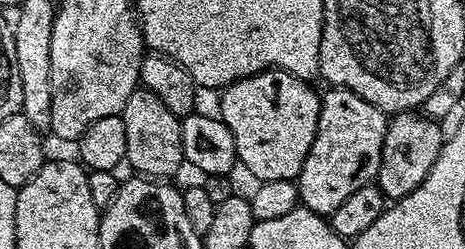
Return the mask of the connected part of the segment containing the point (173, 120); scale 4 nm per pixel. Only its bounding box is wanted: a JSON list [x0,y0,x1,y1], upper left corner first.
[121,89,184,180]

